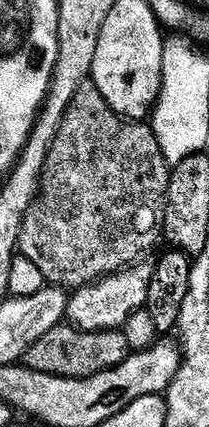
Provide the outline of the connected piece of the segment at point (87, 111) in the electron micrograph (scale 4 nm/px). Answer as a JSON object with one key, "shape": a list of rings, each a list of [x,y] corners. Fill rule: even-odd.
{"shape":[[[93,84],[81,86],[60,124],[60,132],[52,144],[52,148],[46,154],[46,163],[42,173],[42,185],[38,191],[36,201],[30,205],[28,212],[24,216],[22,225],[22,235],[18,238],[18,250],[20,254],[32,260],[40,268],[45,281],[59,282],[62,286],[67,286],[70,292],[75,292],[90,283],[97,283],[99,280],[115,274],[126,267],[131,267],[143,257],[141,255],[154,242],[154,237],[159,237],[160,231],[164,226],[166,216],[166,197],[168,196],[168,184],[170,183],[170,172],[172,166],[166,162],[164,152],[161,151],[160,144],[154,135],[151,127],[145,121],[130,121],[122,118],[113,111],[105,102],[104,96],[100,94]]]}

